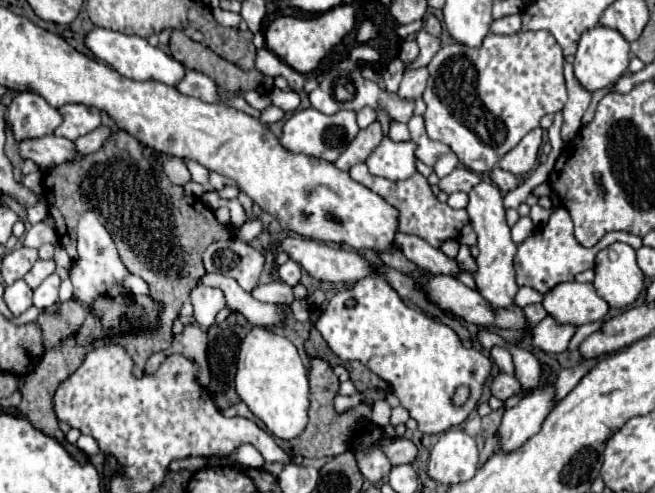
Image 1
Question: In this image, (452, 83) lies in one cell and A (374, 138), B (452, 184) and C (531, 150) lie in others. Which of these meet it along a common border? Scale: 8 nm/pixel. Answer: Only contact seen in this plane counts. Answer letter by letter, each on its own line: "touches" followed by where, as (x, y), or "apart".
A: apart
B: touches (471, 169)
C: touches (517, 144)

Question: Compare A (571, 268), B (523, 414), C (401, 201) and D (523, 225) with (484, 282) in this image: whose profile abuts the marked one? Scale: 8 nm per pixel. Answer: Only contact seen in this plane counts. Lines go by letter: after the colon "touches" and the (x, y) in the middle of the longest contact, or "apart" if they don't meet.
A: touches (513, 267)
B: apart
C: touches (468, 215)
D: touches (511, 237)

